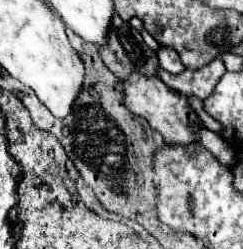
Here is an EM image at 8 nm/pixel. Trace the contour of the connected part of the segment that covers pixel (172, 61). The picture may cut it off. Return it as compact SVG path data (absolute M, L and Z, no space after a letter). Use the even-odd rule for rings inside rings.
M160 47L158 49L158 59L160 59L160 67L166 69L168 73L172 75L178 75L182 73L186 67L182 65L178 53L174 53L174 49L168 49L168 47Z

